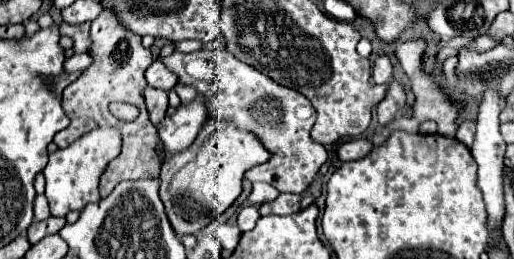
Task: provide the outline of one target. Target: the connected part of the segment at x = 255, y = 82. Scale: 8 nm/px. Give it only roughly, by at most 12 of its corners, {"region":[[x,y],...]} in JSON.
{"region":[[226,49],[160,59],[208,97],[208,117],[260,137],[246,173],[304,193],[326,163],[316,113]]}

